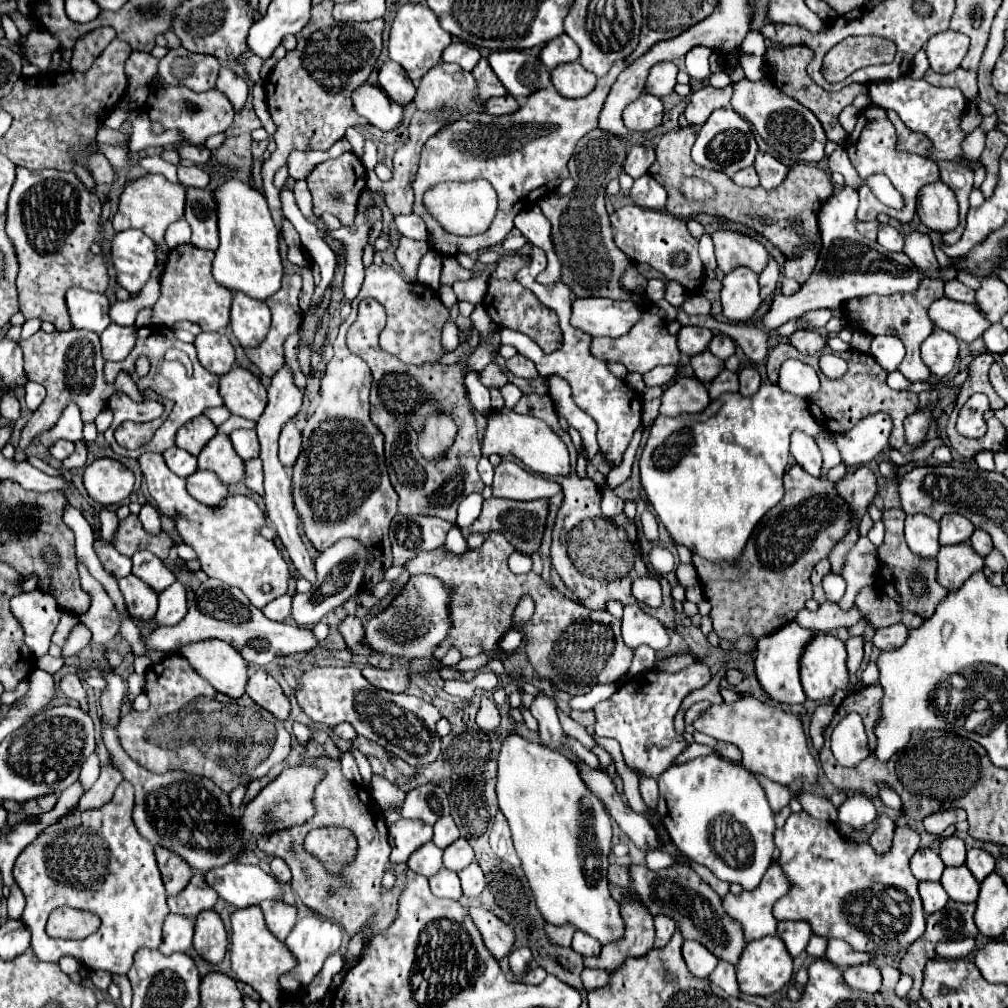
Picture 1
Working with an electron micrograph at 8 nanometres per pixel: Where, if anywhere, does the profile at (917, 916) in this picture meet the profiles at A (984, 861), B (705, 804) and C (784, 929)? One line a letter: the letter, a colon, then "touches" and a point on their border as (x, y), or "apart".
A: apart
B: touches (773, 838)
C: touches (797, 920)

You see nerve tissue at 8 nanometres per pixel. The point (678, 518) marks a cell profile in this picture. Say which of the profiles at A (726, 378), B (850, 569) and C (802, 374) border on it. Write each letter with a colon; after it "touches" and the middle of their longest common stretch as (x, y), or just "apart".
A: touches (724, 393)
B: apart
C: touches (792, 392)

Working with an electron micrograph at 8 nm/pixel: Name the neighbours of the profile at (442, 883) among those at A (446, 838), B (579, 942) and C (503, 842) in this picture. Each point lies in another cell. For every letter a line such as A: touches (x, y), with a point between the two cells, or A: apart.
A: apart
B: apart
C: apart

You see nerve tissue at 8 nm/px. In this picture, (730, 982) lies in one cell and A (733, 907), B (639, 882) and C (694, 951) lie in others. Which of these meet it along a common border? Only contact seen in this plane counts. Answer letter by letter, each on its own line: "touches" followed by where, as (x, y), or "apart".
A: apart
B: touches (728, 962)
C: touches (714, 969)

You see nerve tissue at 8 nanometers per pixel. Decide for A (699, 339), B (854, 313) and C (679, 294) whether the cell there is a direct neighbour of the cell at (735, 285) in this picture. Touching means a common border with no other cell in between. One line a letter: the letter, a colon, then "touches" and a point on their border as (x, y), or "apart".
A: apart
B: apart
C: apart

